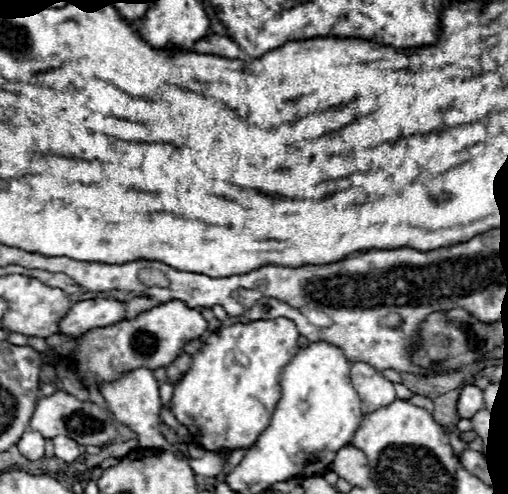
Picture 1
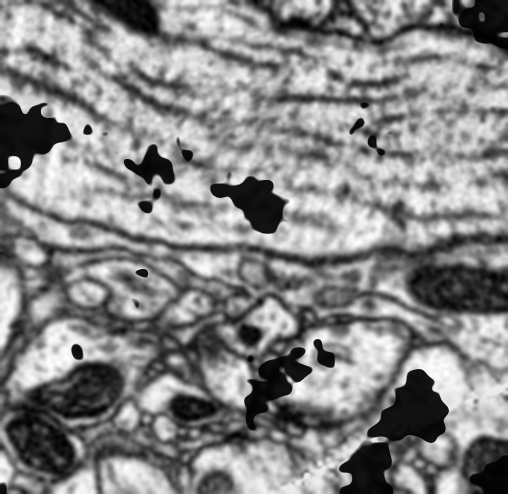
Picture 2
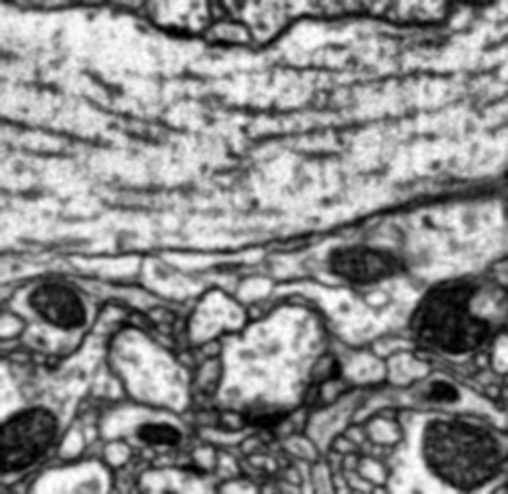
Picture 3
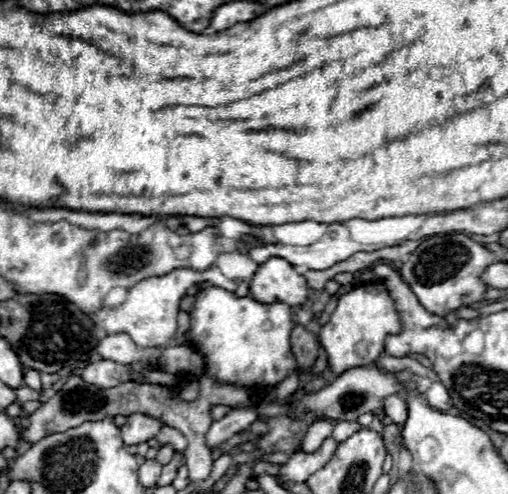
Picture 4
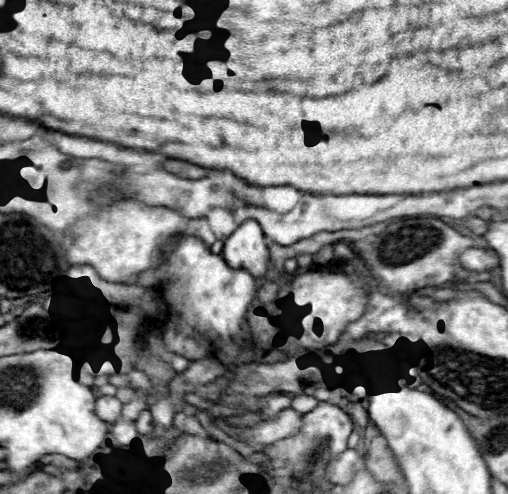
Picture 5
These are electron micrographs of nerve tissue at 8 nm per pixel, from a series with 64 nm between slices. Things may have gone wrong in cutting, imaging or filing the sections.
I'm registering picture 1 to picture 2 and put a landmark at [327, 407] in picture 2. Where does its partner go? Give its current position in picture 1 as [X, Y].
[227, 425]

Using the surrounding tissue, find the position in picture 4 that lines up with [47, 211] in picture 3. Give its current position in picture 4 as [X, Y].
[440, 167]

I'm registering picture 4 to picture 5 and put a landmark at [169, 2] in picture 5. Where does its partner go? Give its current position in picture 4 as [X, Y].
[181, 51]

